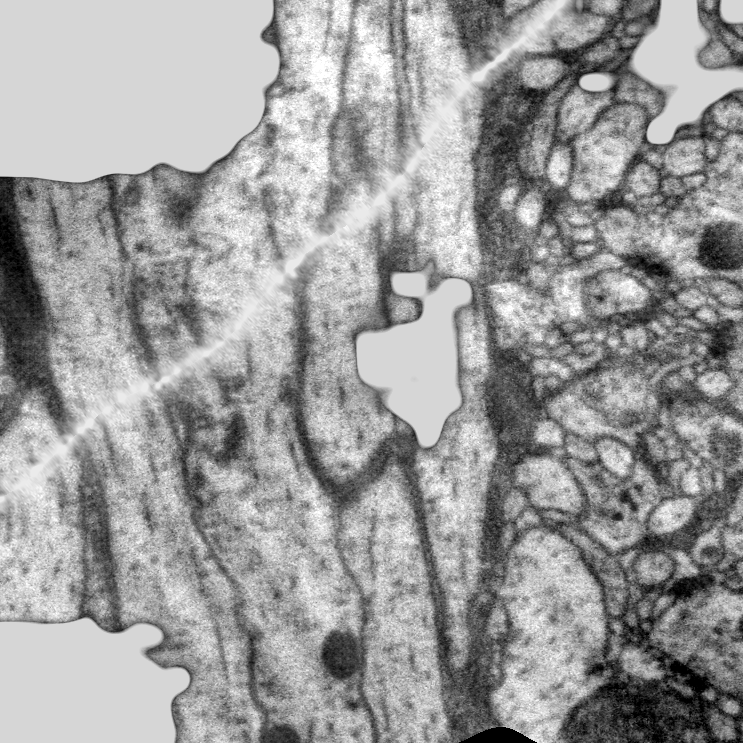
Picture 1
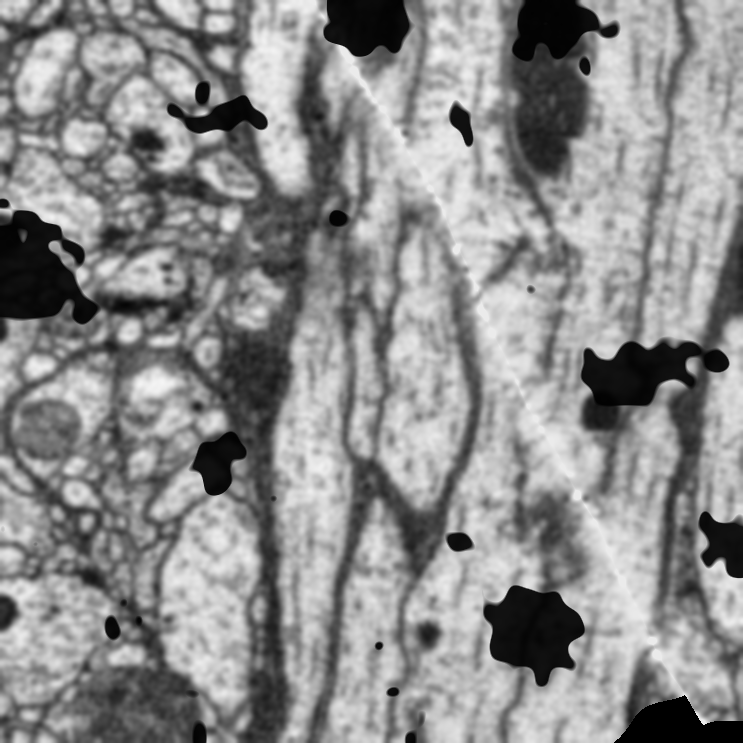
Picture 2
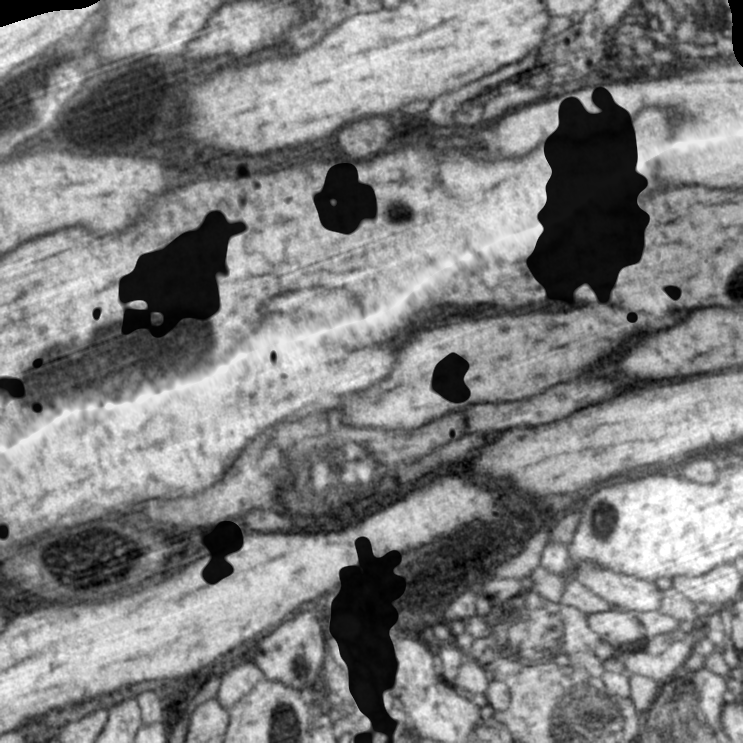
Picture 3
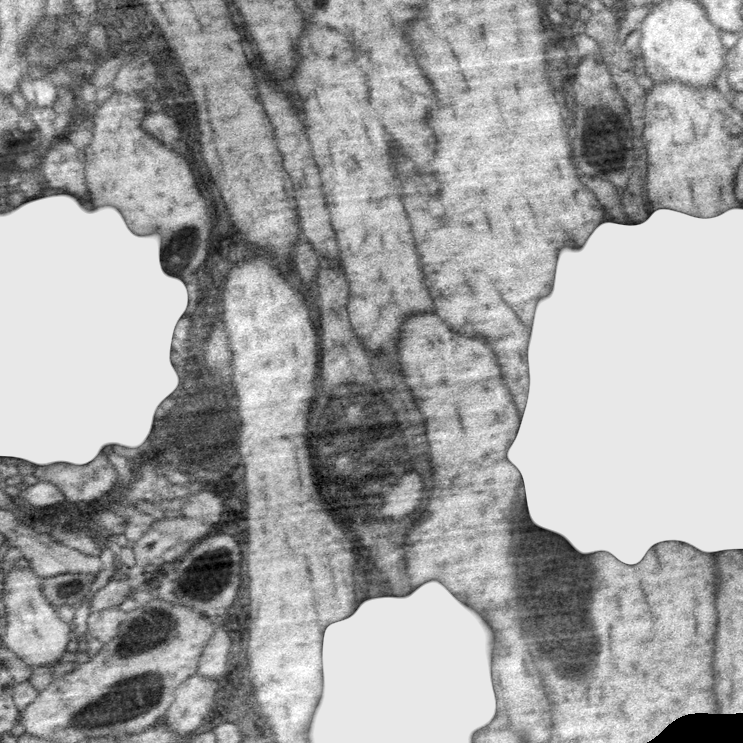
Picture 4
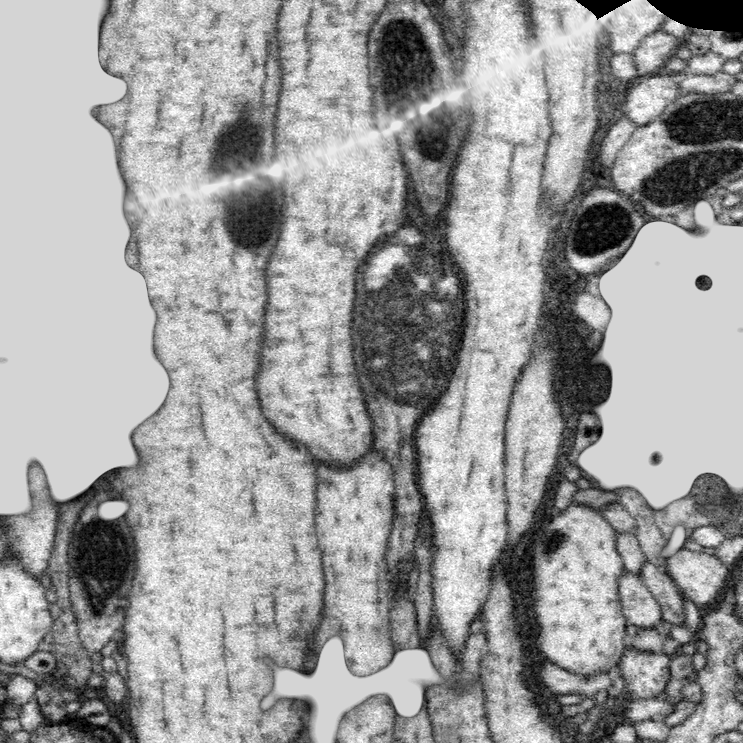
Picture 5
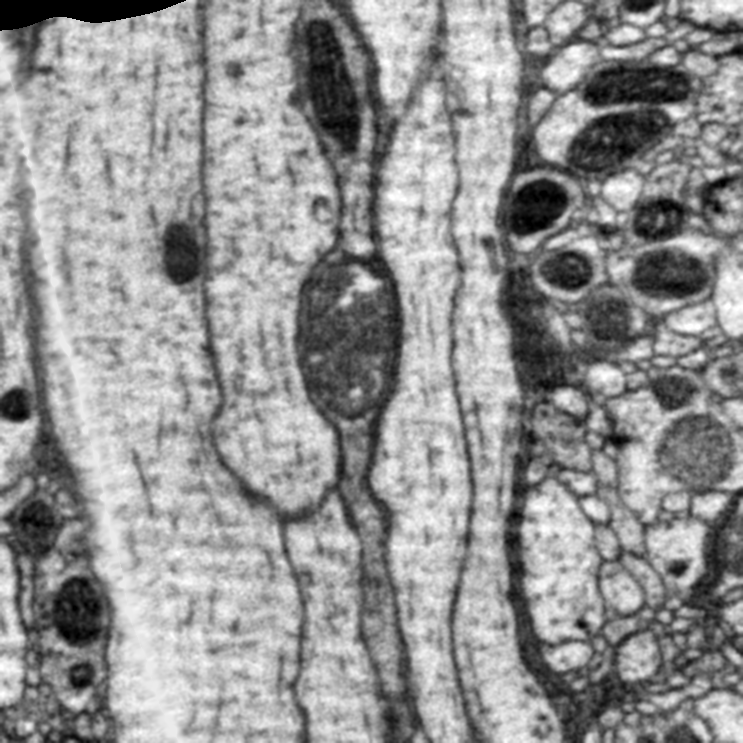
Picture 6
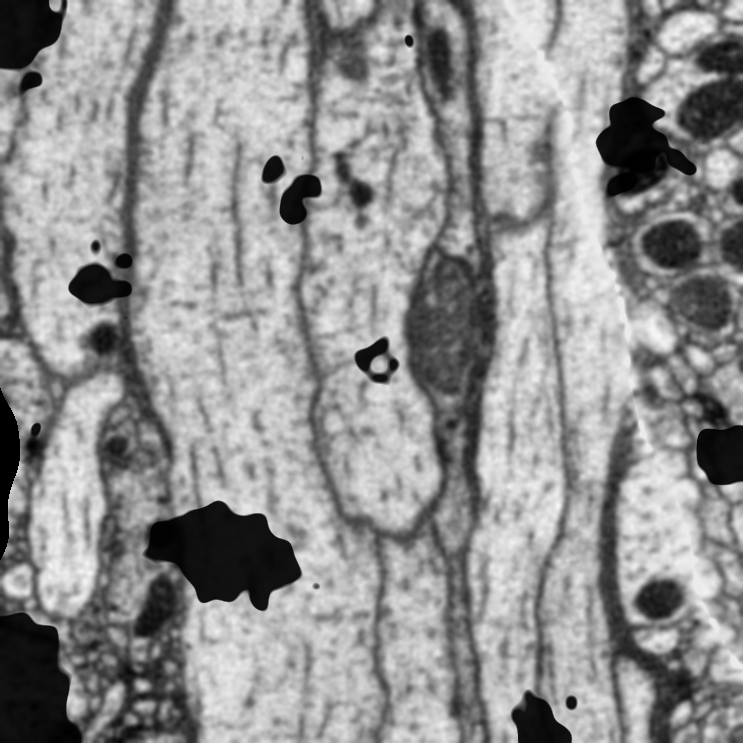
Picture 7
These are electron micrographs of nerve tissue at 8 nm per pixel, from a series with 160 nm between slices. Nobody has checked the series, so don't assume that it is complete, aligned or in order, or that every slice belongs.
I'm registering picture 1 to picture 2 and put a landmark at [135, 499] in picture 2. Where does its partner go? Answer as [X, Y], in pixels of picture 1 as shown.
[635, 518]

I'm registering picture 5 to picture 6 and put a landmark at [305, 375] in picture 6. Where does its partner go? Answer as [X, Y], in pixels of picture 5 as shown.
[361, 367]

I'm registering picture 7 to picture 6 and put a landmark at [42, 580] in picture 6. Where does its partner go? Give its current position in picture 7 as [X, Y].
[120, 519]

